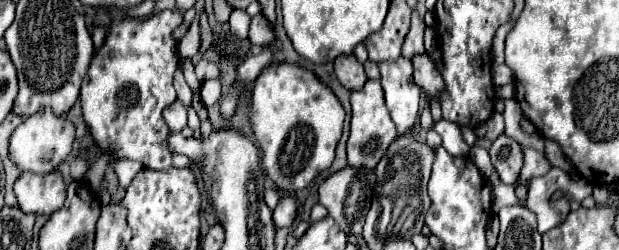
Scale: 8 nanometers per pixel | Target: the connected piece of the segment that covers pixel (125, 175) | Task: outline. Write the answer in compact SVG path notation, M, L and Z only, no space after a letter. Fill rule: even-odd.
M114 160L114 162L112 162L112 168L114 168L114 172L116 172L122 188L130 186L132 178L134 178L140 170L144 170L144 166L142 166L140 162L130 162L130 160L118 160L118 162Z

